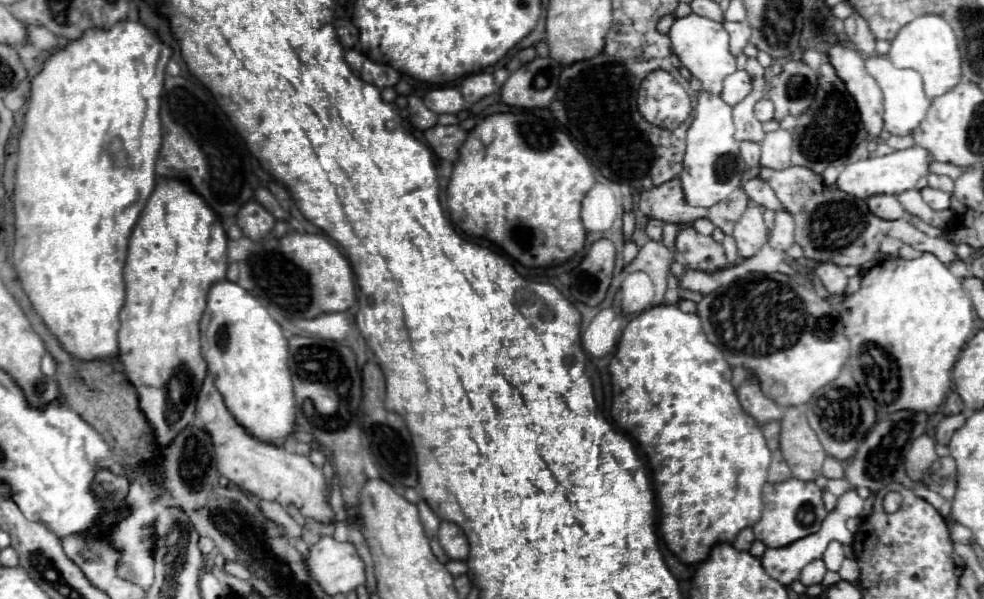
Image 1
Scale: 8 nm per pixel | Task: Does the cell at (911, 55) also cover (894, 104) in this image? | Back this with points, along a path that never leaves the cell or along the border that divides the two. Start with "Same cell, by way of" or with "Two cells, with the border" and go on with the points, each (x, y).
Two cells, with the border (887, 56), (897, 68), (913, 69), (919, 72), (924, 82), (925, 92), (932, 99)

